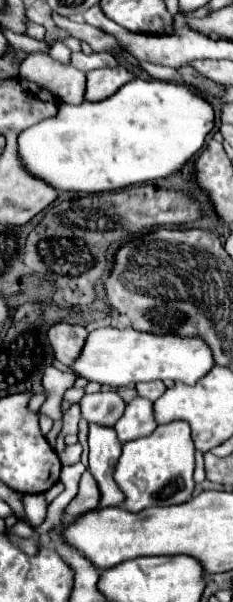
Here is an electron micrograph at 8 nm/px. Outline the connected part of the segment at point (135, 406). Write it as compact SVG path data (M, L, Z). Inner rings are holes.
M135 397L131 403L127 403L123 417L115 423L115 431L121 443L151 435L157 427L157 421L153 417L153 401Z

